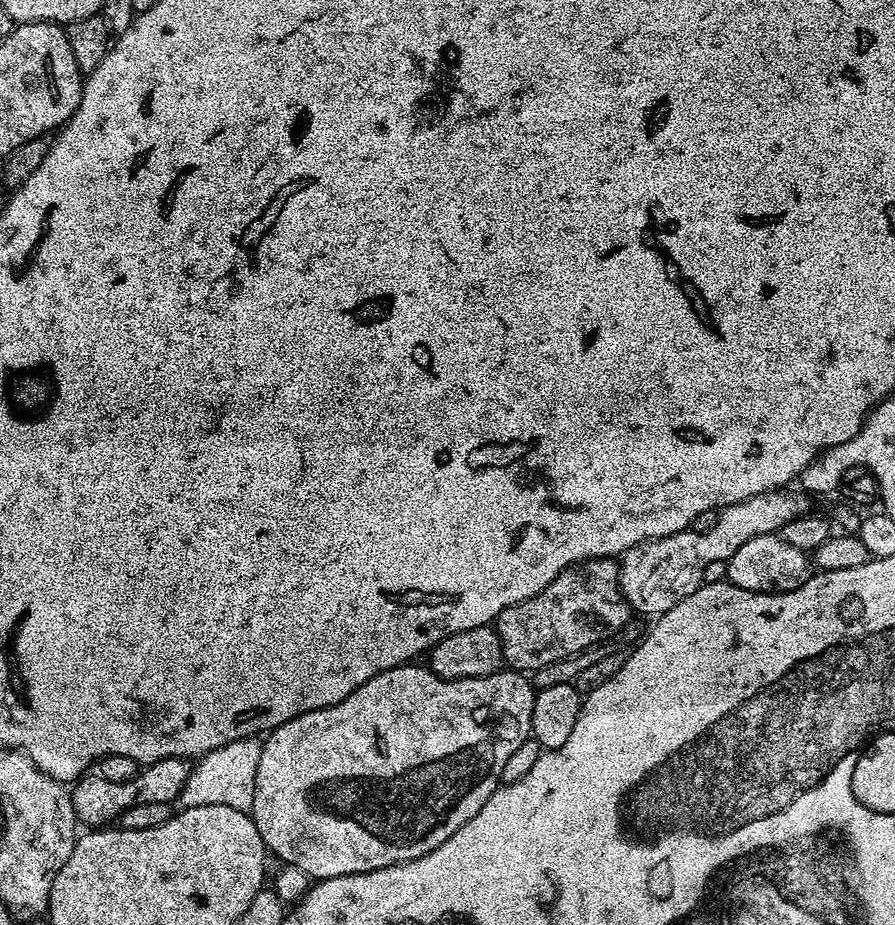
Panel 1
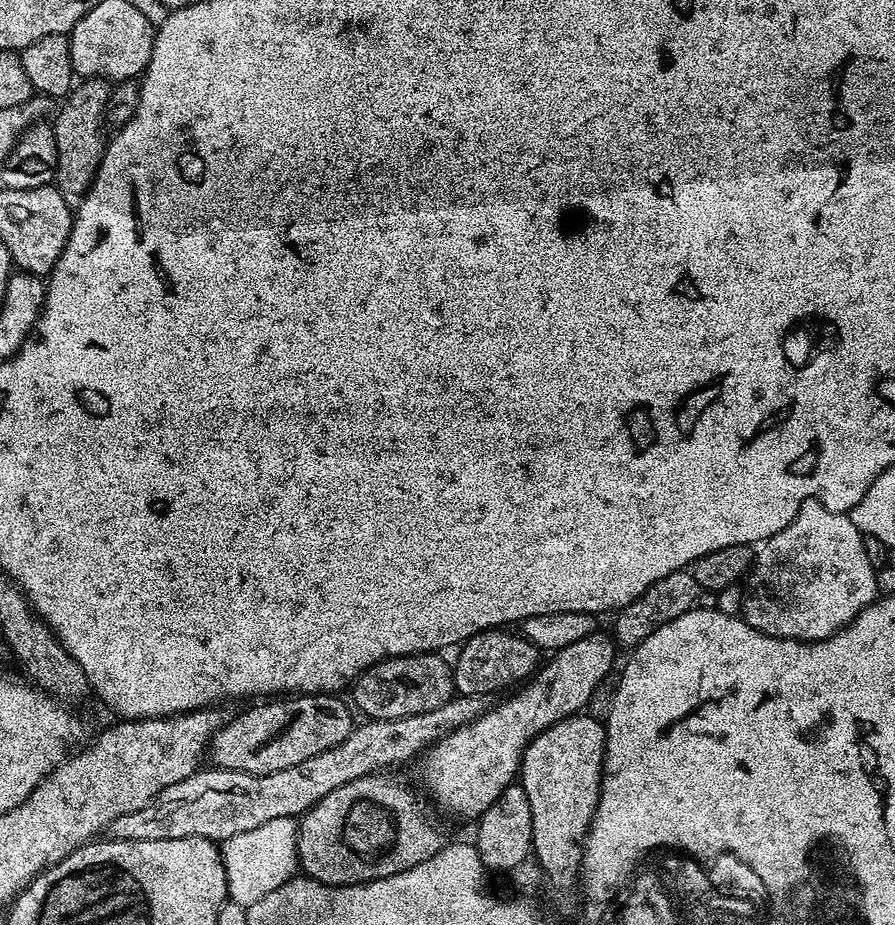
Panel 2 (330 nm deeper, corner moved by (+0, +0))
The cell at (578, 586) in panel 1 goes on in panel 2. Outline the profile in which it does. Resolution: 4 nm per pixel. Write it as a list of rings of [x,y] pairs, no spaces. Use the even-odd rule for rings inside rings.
[[[507,627],[490,628],[486,632],[474,634],[469,640],[459,645],[457,652],[460,653],[452,664],[452,682],[456,692],[462,696],[496,694],[499,688],[511,689],[527,681],[542,660],[541,649],[532,645],[523,634],[516,633],[515,636]]]

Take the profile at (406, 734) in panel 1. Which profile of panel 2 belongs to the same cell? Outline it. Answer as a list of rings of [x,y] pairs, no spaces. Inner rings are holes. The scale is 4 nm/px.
[[[603,630],[578,638],[578,642],[570,642],[570,646],[551,653],[527,683],[508,694],[513,696],[506,697],[501,704],[500,701],[493,703],[476,720],[433,743],[422,756],[424,784],[428,787],[431,803],[441,813],[449,812],[469,822],[475,821],[490,802],[494,802],[494,798],[517,779],[520,760],[530,741],[554,722],[587,709],[594,686],[613,675],[616,652],[615,639]]]

